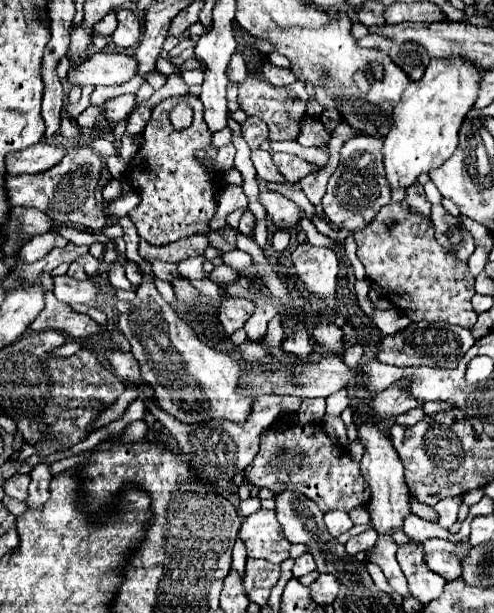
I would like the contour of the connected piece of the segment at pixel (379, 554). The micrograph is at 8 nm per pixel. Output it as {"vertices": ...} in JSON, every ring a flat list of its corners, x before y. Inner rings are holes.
{"vertices":[[377,537,377,543,371,549,369,561,383,569,389,585,403,597,403,595,407,595,407,583,405,583,405,575,397,563,397,559,395,559,395,551,397,551,397,543,393,539]]}

